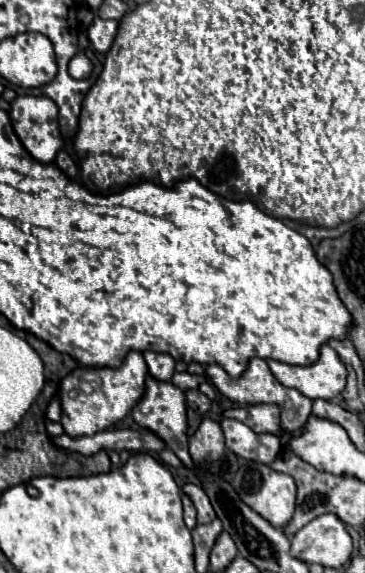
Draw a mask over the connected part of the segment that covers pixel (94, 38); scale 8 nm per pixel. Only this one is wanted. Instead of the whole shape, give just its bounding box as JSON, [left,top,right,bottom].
[88,17,118,53]

